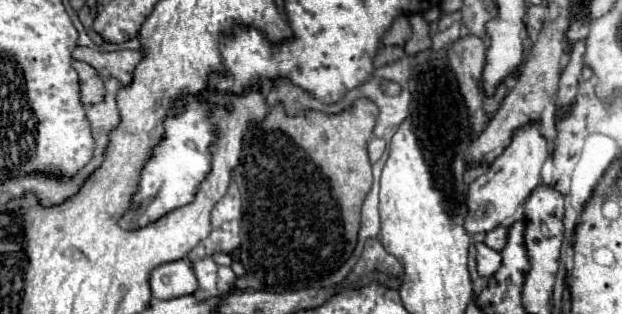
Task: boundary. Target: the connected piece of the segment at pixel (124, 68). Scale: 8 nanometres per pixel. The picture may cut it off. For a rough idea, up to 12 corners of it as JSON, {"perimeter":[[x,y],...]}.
{"perimeter":[[77,46],[75,60],[107,70],[121,84],[133,80],[141,50],[100,52]]}

